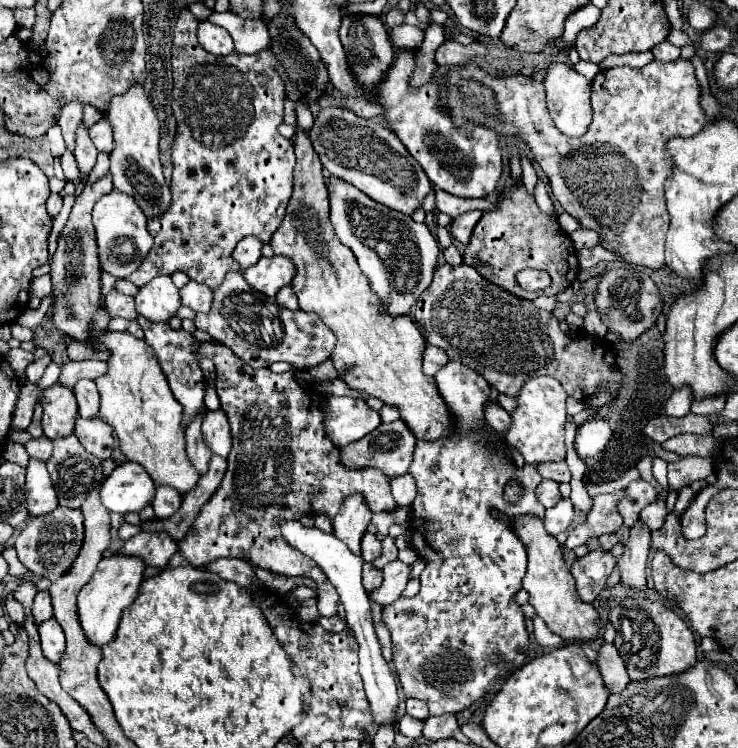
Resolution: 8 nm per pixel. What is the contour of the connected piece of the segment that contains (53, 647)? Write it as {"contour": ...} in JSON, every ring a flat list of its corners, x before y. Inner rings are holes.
{"contour":[[49,619,45,623,39,625,39,635,41,635,41,651,43,655,53,661,59,663,63,651,65,651,65,635,63,629,59,627,59,623,55,619]]}

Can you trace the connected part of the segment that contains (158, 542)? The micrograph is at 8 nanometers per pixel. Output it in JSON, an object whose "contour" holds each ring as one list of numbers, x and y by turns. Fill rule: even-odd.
{"contour":[[141,531,135,537,131,537,119,553,139,555,147,565,163,569,175,551,177,551,177,541,169,539,169,535,165,535,163,531,161,533]]}

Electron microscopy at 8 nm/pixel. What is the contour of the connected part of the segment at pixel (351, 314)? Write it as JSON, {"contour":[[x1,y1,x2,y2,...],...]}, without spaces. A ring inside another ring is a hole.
{"contour":[[291,95,285,97,283,121,295,127,295,185,285,219,281,227,273,233,269,245,275,253,289,257,297,267,291,287,299,299,301,311,317,313,321,321,335,333,337,343,331,361,337,373,341,373,341,379,351,389,363,391,367,397,377,397,385,405,399,409,401,421,405,421,417,441,437,441,451,437,455,433,453,413,441,399,435,379,429,379,421,371,421,353,425,349,425,339,419,327,409,317,387,319,379,313,379,299,371,291,369,281,359,269,353,251,337,239,331,227,329,191,323,179,323,167,311,147,307,133,297,127]]}

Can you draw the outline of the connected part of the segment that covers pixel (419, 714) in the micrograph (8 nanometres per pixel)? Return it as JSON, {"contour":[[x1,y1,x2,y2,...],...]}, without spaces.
{"contour":[[407,699,407,713,421,721,429,717,429,709,425,707,425,703,421,703,421,699]]}

